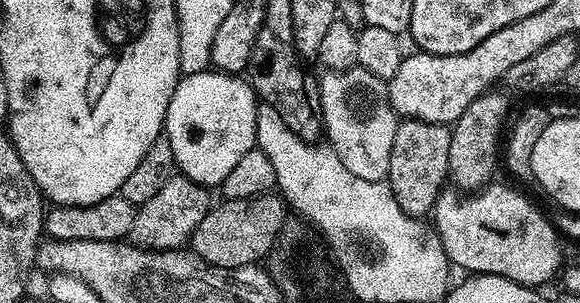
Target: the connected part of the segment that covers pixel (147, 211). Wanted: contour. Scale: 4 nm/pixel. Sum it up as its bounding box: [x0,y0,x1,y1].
[130,176,213,250]

